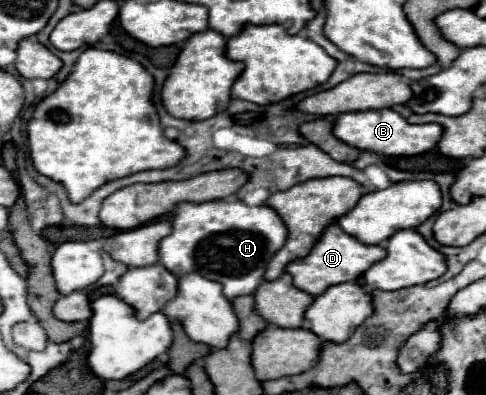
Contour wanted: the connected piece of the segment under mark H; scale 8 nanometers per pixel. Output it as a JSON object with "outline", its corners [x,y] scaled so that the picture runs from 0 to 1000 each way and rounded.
{"outline":[[[449,504],[428,514],[366,514],[350,549],[354,585],[325,615],[325,651],[329,666],[358,696],[383,696],[383,691],[412,691],[424,706],[449,711],[457,722],[457,742],[469,757],[494,752],[494,747],[519,747],[527,727],[543,706],[543,686],[560,646],[588,615],[588,570],[572,549],[572,539],[560,524],[535,519],[535,524],[510,524],[490,504]]]}

